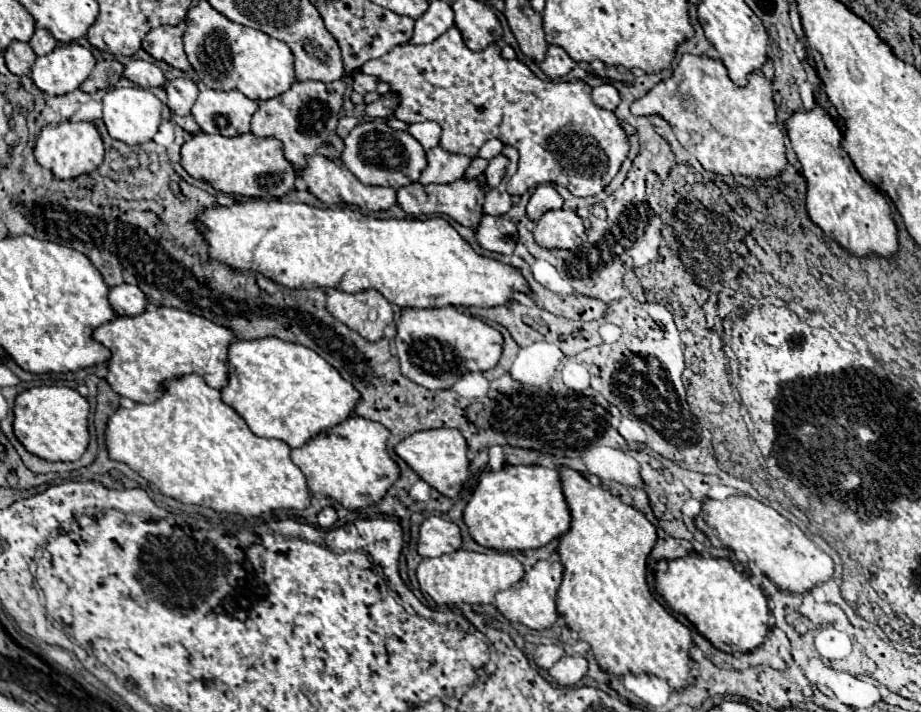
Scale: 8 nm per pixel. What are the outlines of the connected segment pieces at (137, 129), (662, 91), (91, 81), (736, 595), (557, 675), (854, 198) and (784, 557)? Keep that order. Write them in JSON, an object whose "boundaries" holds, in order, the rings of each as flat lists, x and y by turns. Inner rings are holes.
{"boundaries":[[[122,87,122,89,110,89,106,93,104,103,104,123,112,139,124,141,126,145,140,145,146,141,152,141,154,133,158,131,160,125,160,111,162,103,160,99,142,87]],[[686,53,672,77,634,101,630,111,666,119,680,145,710,173,770,179,778,177,788,165,784,135,776,121,772,83,760,73,750,75,748,85,740,89,730,81,722,61]],[[100,59,94,67,94,71,90,73,90,77,82,83,82,91,86,93,94,93,98,89,108,89,114,87,118,83,118,79,124,73,124,65,116,59]],[[690,553,680,559,668,561,668,569,656,575,656,593,664,597,670,609,676,613,682,613,716,649,724,653,746,653,762,645,762,641,768,635,768,603,766,597,762,595,760,587,752,585,750,579,736,571,734,565,728,559,714,559,714,557,702,557,696,553]],[[564,655,548,673,558,685,572,687,584,677,586,669,588,669,588,661,582,655,572,655,572,657]],[[816,105,812,111,794,113,786,121,786,127,792,149,802,163,802,175,808,183,806,209,810,219,824,231,824,235,832,237,854,257,894,257,898,251,898,229,890,217,890,205,886,197,856,171,852,159,842,149,842,133,830,115]],[[746,495,730,497,724,501,708,499,694,521,714,547,726,547,744,553,750,569,762,571,772,583,778,585,778,589,806,593,812,587,828,581,834,573,832,559,818,545,814,545,798,529,798,525,790,523,776,509,764,505,758,499]]]}

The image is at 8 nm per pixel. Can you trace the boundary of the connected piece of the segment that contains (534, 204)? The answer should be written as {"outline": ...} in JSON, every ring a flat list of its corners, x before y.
{"outline":[[538,185,536,191,532,193,528,205,526,205,526,217,530,221,538,221,546,211,550,209,562,209,564,201,558,195,558,191,552,185]]}

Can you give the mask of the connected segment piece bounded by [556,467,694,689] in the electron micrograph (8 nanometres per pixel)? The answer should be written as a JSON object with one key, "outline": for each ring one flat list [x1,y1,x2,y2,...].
{"outline":[[560,467,564,485,564,497,572,515,570,529,562,535,558,545,558,555,564,565,564,579,558,589,558,613,564,617,566,625,578,633,582,641,592,647,592,653,606,673,620,675,654,675,664,679,672,689,686,689,690,681,690,649,694,647,690,629,676,621,650,593,646,582,646,557,656,543,656,527,646,519,642,511,626,505,620,497,610,491,592,485,584,475,574,469]]}

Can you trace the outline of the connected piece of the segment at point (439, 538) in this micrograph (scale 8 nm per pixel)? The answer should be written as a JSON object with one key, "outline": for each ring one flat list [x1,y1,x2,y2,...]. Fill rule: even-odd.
{"outline":[[428,517,420,527,418,553,422,557,440,557,458,551,462,545,460,527,444,517]]}

